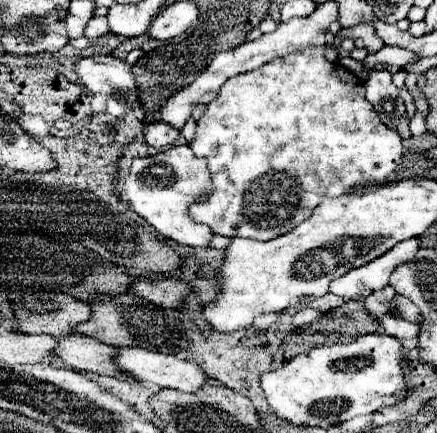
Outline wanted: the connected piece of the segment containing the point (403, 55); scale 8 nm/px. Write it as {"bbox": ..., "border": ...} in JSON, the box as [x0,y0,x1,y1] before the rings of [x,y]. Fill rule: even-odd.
{"bbox":[362,47,418,71],"border":[[[384,47],[382,51],[374,53],[374,55],[368,55],[362,63],[366,67],[366,71],[372,71],[374,67],[378,65],[392,65],[392,67],[404,67],[408,63],[414,63],[418,61],[418,57],[406,49],[400,49],[400,47]]]}

